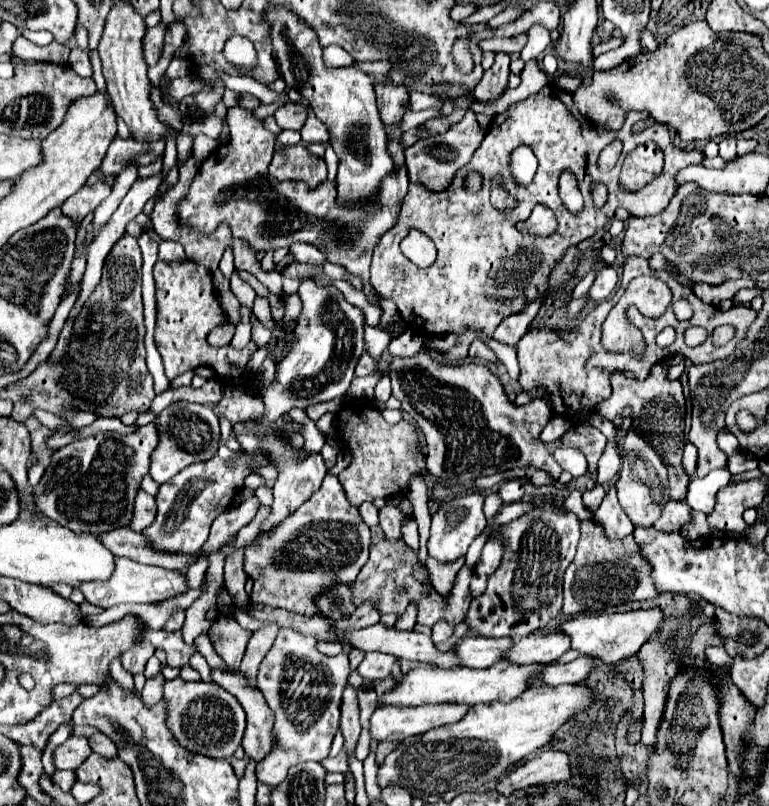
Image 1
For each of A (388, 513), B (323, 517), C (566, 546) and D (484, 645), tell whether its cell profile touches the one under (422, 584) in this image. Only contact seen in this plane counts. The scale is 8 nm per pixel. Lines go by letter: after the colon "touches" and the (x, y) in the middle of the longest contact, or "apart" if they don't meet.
A: touches (392, 540)
B: touches (363, 564)
C: touches (468, 609)
D: apart

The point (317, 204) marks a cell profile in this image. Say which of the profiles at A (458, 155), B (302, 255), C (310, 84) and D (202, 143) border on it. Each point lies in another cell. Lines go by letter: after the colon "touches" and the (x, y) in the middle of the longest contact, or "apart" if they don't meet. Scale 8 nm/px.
A: touches (406, 173)
B: touches (312, 246)
C: touches (363, 200)
D: touches (209, 154)

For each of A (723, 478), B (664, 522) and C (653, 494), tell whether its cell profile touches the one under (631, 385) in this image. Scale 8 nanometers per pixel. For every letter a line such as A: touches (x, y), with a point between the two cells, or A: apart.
A: touches (688, 487)
B: touches (677, 500)
C: touches (659, 455)

